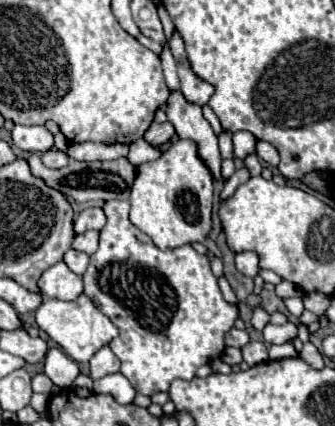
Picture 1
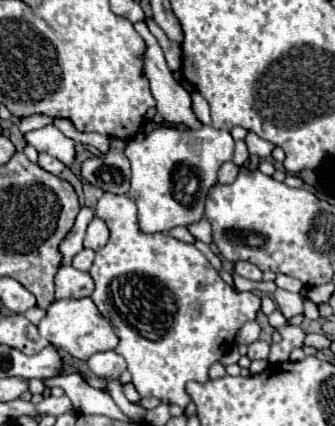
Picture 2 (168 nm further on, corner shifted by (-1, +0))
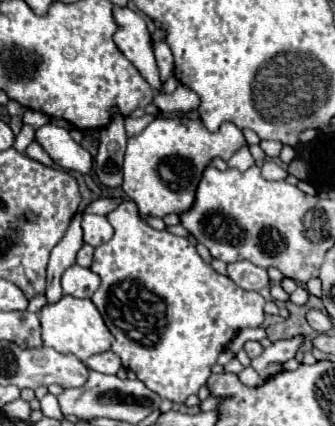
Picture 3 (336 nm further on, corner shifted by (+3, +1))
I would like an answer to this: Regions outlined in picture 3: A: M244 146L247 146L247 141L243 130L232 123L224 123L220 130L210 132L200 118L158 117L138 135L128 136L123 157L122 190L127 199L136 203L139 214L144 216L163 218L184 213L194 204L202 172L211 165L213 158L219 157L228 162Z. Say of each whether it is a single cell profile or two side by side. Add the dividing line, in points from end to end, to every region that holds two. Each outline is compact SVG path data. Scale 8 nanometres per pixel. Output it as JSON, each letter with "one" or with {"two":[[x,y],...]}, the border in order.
{"A":"one"}

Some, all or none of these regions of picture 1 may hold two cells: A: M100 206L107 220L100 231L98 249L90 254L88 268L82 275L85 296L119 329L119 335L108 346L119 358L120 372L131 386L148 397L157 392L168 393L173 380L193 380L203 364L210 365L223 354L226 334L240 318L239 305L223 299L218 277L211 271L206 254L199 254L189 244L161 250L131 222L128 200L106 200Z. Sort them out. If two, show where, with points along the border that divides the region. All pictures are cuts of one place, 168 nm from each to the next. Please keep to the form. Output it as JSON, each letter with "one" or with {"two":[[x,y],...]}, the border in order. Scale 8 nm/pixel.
{"A":"one"}

